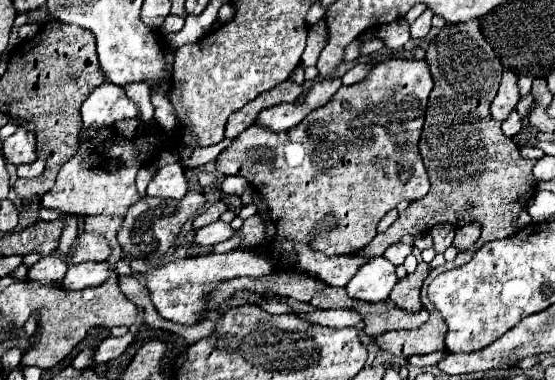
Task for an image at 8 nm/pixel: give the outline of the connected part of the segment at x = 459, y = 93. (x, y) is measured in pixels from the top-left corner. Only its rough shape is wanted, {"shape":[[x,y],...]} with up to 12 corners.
{"shape":[[478,20],[442,28],[418,148],[430,192],[356,256],[478,222],[508,238],[536,160],[490,116],[504,68]]}

